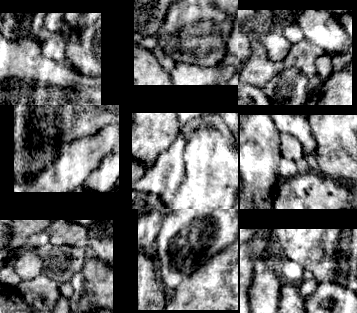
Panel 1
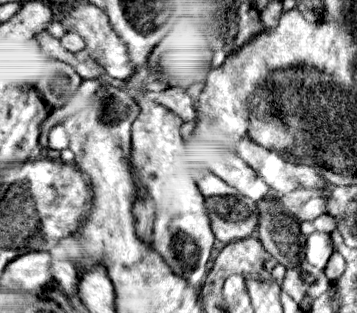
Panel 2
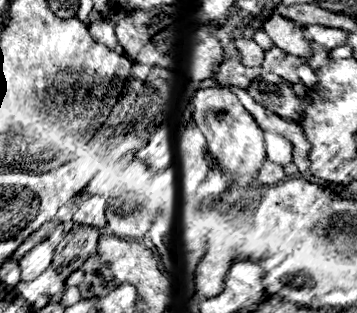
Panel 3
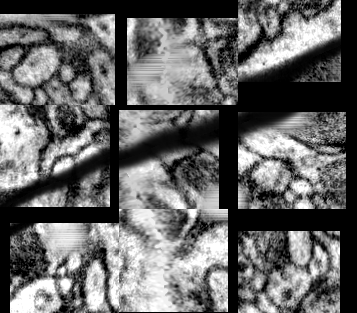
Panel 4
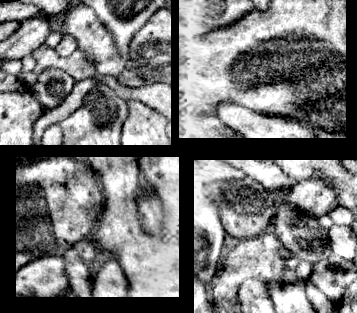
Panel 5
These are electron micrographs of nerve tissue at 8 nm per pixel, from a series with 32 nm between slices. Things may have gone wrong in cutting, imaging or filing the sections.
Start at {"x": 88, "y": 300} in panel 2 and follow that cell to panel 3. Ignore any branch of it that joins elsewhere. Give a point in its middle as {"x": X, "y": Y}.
{"x": 212, "y": 268}

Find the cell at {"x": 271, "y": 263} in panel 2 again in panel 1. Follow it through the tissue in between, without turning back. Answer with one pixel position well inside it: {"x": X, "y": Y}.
{"x": 101, "y": 285}

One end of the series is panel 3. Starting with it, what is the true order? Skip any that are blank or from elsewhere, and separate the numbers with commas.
3, 1, 4, 5, 2

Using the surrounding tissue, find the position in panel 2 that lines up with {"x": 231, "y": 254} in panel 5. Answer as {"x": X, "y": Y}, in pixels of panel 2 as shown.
{"x": 219, "y": 255}

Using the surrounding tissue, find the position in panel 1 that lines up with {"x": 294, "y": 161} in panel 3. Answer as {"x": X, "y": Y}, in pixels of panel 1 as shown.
{"x": 305, "y": 159}

